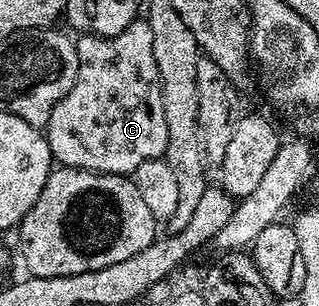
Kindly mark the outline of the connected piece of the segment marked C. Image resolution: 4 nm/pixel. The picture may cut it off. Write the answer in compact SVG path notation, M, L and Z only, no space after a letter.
M138 17L134 19L131 25L127 25L127 29L123 29L123 33L108 37L85 33L76 40L76 44L77 52L79 53L77 80L71 89L71 93L67 93L67 97L63 97L63 101L59 101L59 105L55 105L55 109L51 109L51 121L43 131L45 138L49 141L51 153L54 160L63 167L74 167L84 171L98 171L104 175L132 176L133 172L139 169L139 165L143 165L143 161L162 158L167 149L167 131L169 126L167 125L167 116L163 113L163 85L159 75L159 65L155 61L155 48L151 41L151 25L144 18Z

